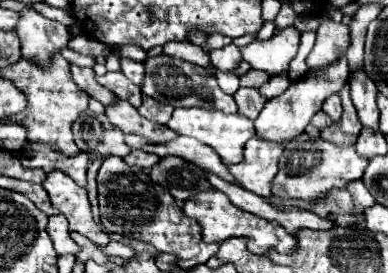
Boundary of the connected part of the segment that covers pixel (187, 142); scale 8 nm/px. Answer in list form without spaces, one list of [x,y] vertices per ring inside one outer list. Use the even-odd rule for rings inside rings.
[[[124,134],[124,142],[130,146],[130,148],[142,148],[144,152],[150,152],[150,154],[156,154],[160,158],[166,158],[166,156],[178,156],[178,158],[184,158],[192,164],[196,164],[198,168],[202,170],[210,170],[214,172],[216,176],[224,178],[224,180],[230,180],[230,182],[236,182],[228,168],[222,164],[222,160],[216,156],[216,152],[202,144],[200,140],[194,140],[194,138],[188,138],[188,136],[176,136],[174,140],[168,140],[168,142],[158,142],[154,144],[152,140],[146,140],[142,136],[130,136],[130,134]]]

